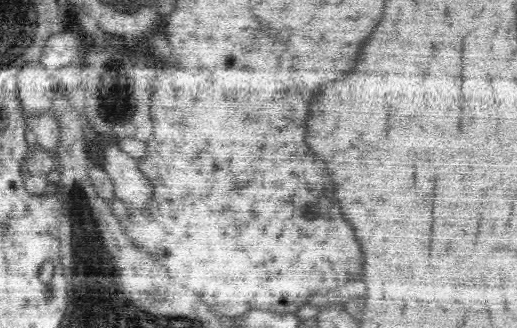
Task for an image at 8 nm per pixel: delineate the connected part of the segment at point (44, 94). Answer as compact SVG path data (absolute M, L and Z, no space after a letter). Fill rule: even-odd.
M36 61L22 66L17 74L17 87L26 119L28 116L40 116L51 111L55 96L52 86L55 86L52 76L41 63Z

